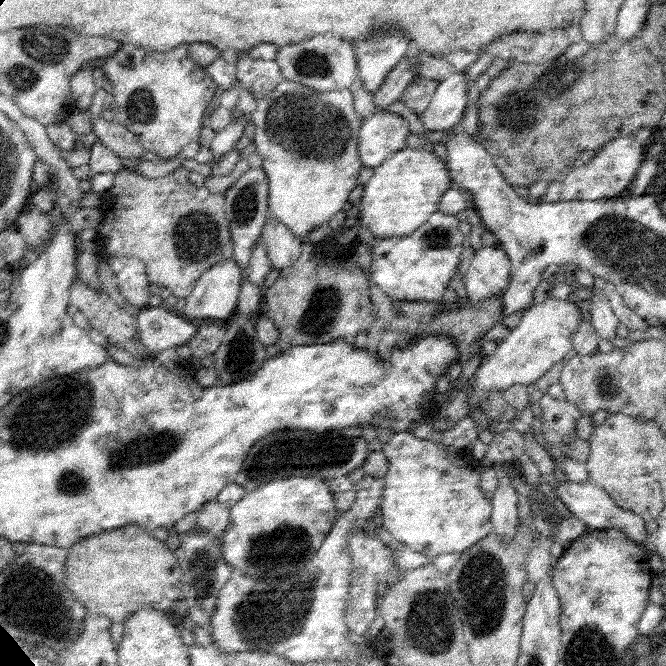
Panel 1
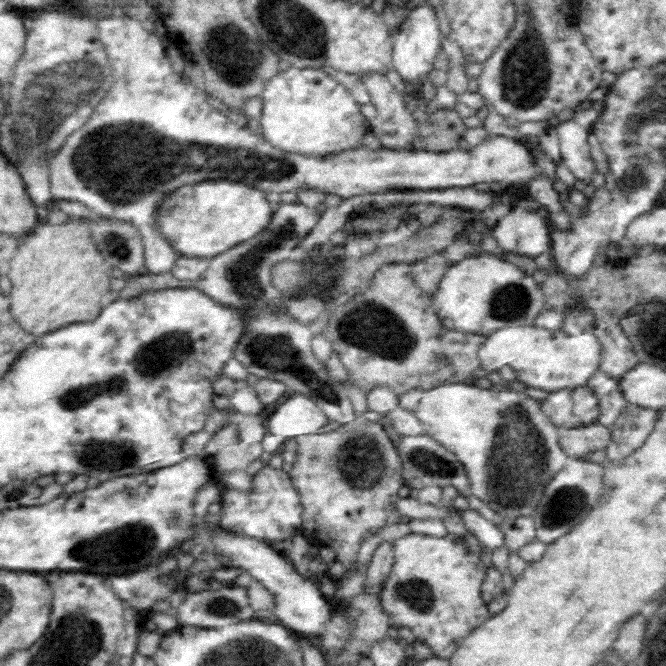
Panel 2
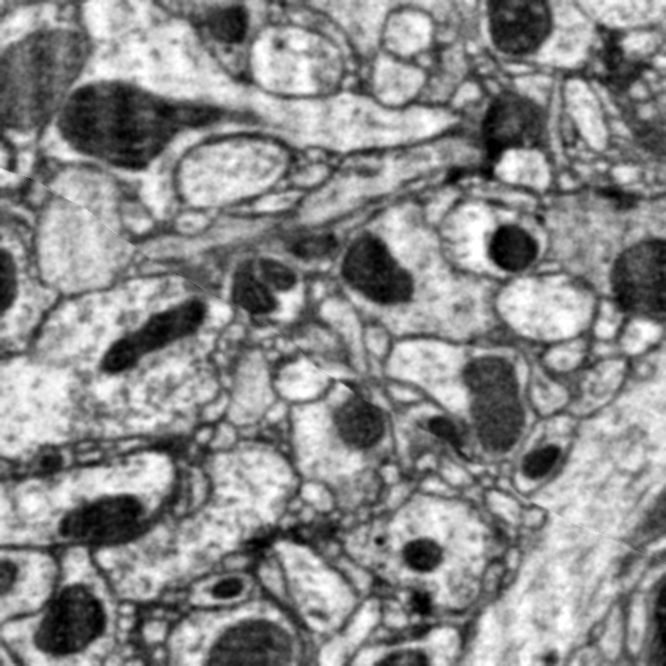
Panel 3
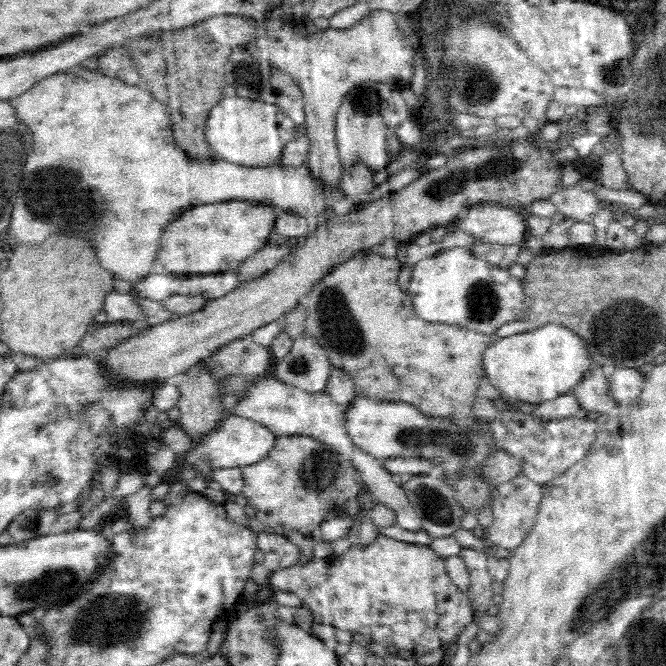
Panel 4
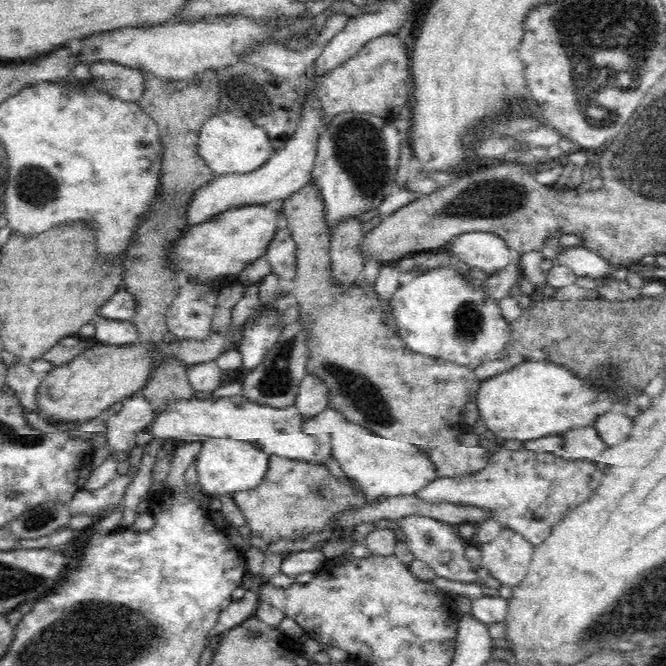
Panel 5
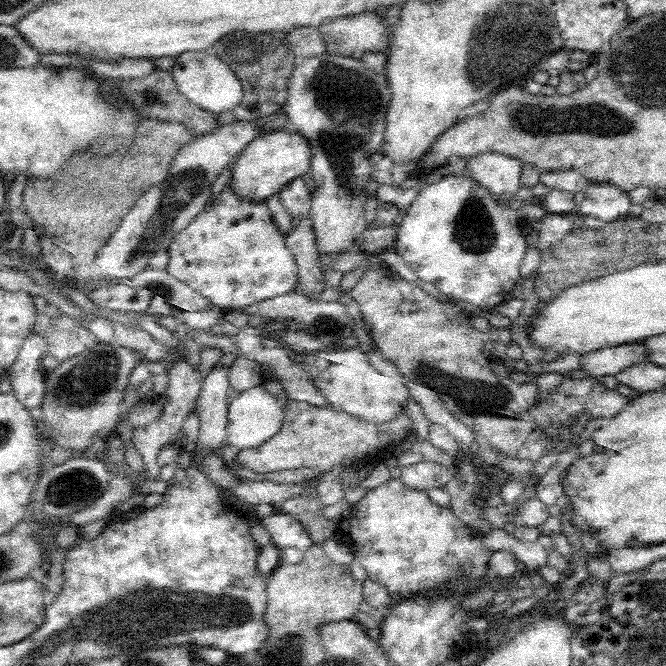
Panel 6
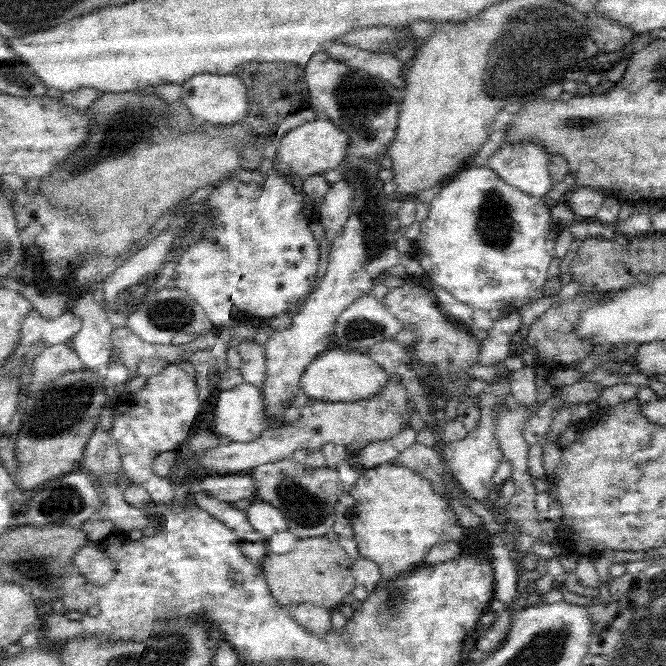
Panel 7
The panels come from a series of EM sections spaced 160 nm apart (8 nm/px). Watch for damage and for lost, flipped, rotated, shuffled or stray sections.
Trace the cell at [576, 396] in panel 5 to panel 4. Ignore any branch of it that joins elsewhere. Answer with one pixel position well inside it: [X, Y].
[539, 368]

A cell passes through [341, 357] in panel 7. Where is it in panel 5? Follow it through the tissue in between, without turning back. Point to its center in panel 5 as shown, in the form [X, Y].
[387, 464]

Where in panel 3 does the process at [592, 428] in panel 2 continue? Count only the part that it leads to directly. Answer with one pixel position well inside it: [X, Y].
[549, 395]

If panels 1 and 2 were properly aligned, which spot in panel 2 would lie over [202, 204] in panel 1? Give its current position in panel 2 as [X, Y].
[387, 489]

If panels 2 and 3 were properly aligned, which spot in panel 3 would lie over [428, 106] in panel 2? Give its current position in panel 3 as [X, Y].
[421, 56]

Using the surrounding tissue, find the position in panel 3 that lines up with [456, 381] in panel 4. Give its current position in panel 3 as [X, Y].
[485, 318]

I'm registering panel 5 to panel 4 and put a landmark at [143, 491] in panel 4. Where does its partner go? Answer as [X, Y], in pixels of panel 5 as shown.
[139, 504]

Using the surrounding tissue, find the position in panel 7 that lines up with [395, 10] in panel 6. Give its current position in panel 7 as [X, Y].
[419, 13]

